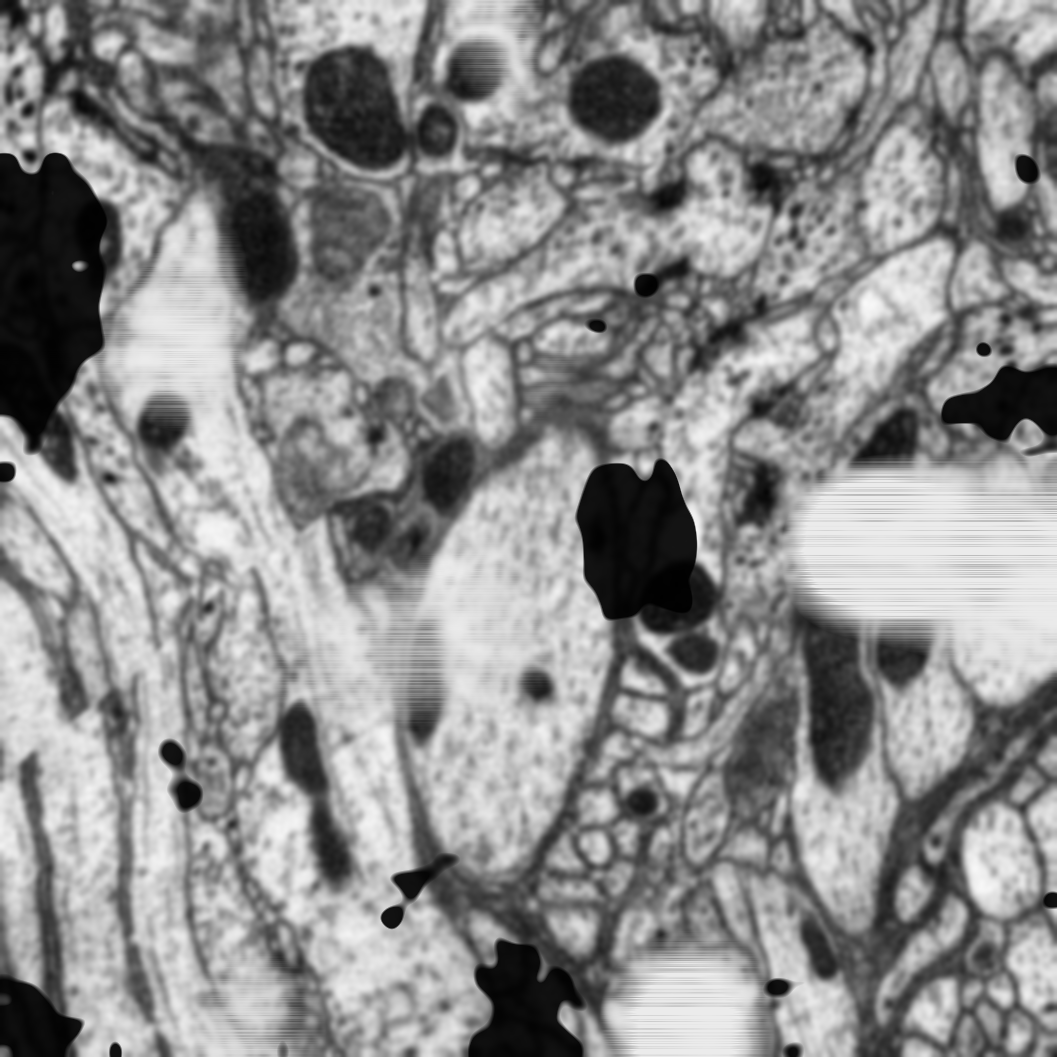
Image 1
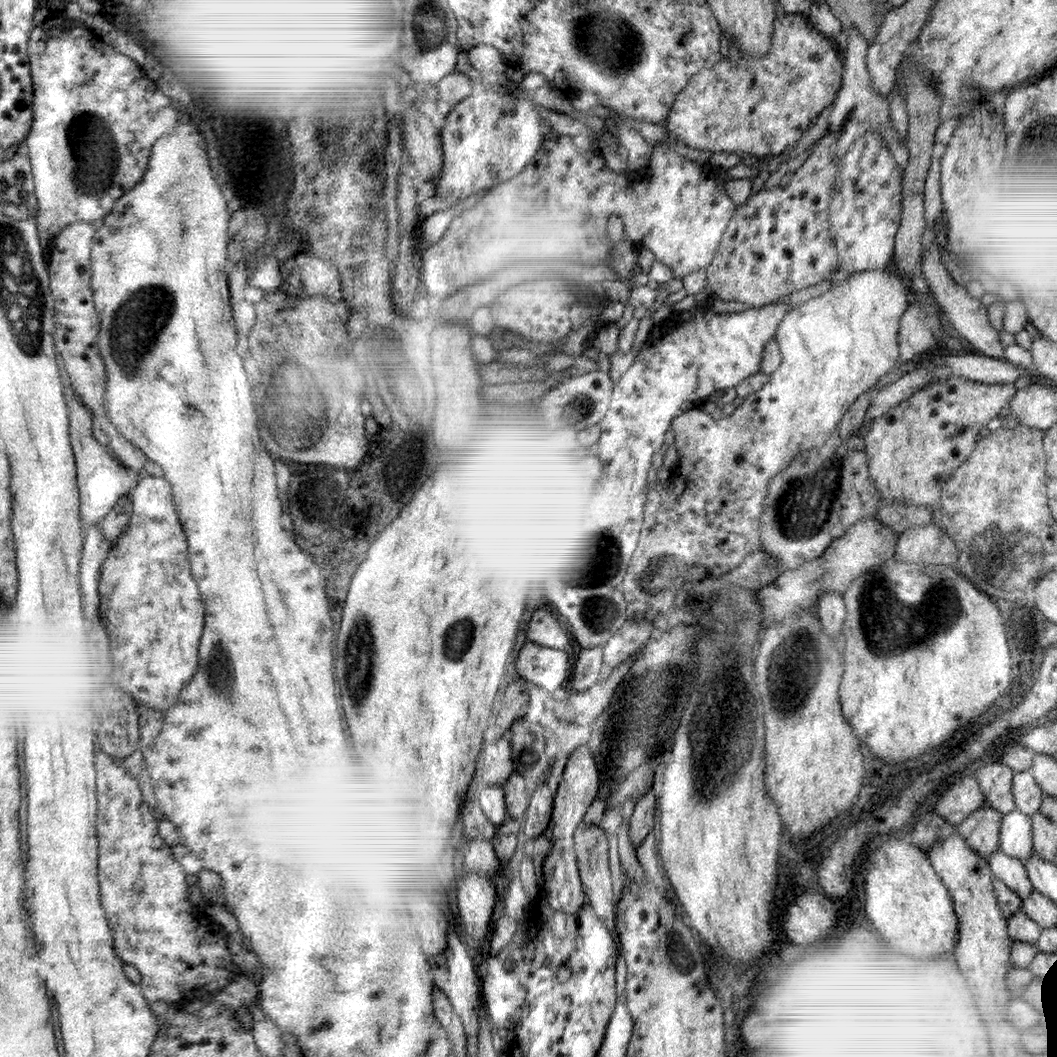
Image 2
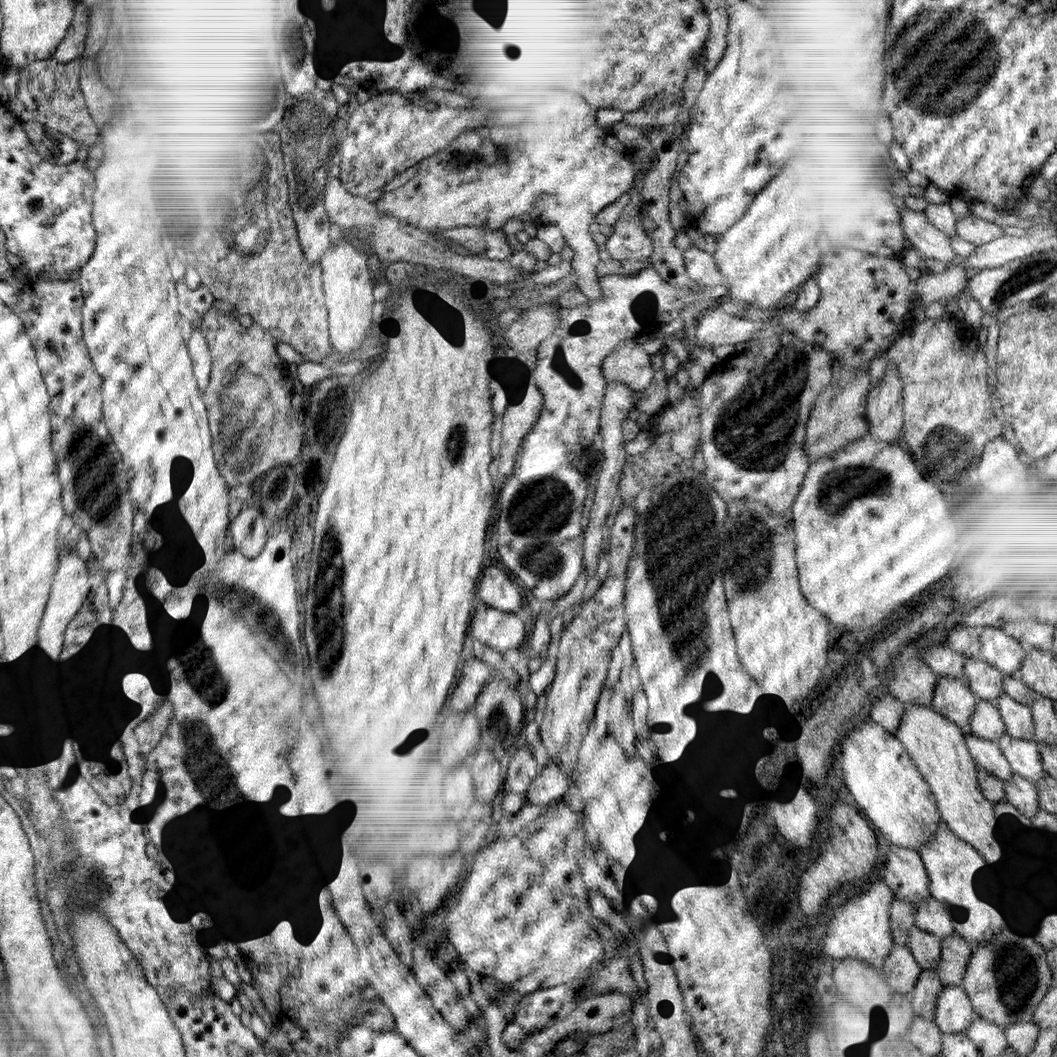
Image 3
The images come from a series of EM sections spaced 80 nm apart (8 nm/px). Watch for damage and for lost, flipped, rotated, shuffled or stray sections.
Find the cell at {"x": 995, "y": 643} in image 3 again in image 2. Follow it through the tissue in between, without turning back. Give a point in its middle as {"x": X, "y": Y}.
{"x": 1051, "y": 776}

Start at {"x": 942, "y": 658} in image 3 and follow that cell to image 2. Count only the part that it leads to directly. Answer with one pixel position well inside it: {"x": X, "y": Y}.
{"x": 996, "y": 780}

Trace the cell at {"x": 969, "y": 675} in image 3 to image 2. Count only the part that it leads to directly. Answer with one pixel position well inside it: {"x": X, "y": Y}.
{"x": 1028, "y": 795}

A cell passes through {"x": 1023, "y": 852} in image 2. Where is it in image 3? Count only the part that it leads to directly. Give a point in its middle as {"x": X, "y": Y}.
{"x": 989, "y": 725}

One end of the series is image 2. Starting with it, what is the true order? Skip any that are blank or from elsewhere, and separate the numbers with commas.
2, 1, 3

